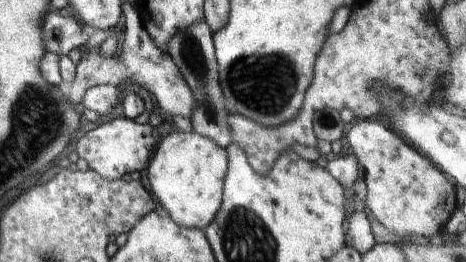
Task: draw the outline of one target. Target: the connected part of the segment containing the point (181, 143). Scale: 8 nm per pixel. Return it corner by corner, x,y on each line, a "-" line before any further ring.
194,130
172,132
159,140
147,168
154,196
176,224
202,230
214,220
220,210
224,179
229,169
225,148

